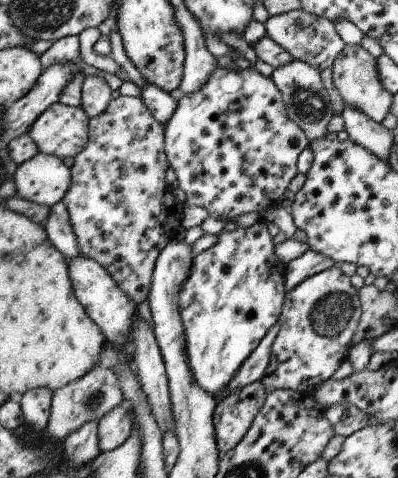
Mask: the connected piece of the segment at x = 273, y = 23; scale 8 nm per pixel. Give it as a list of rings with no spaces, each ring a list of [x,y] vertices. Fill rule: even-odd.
[[[302,8],[279,15],[272,15],[266,20],[264,26],[267,35],[284,50],[287,50],[294,59],[307,62],[320,72],[333,65],[337,54],[342,52],[344,46],[344,41],[336,32],[335,23],[327,18],[306,12]]]

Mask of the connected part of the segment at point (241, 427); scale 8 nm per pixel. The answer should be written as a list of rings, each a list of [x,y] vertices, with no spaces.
[[[256,381],[234,391],[217,403],[213,425],[217,447],[222,456],[244,438],[254,417],[262,408],[267,394],[265,386]]]

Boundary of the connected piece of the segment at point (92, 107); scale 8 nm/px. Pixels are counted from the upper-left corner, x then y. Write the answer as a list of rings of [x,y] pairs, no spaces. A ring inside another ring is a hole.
[[[101,74],[85,76],[79,106],[84,109],[89,119],[104,112],[111,101],[111,92],[114,87],[115,83]]]

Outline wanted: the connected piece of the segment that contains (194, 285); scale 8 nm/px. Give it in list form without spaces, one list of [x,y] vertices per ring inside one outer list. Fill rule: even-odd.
[[[263,220],[250,227],[222,231],[216,244],[193,257],[190,276],[179,290],[179,311],[186,339],[186,354],[193,379],[206,392],[216,396],[232,380],[240,365],[274,326],[283,309],[285,290],[284,263],[274,252],[274,241]]]

